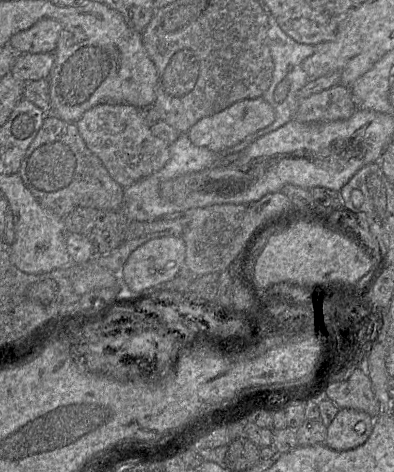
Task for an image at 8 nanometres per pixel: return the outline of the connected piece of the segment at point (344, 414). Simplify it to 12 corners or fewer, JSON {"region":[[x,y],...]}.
{"region":[[339,408],[324,444],[344,451],[363,444],[374,418]]}

